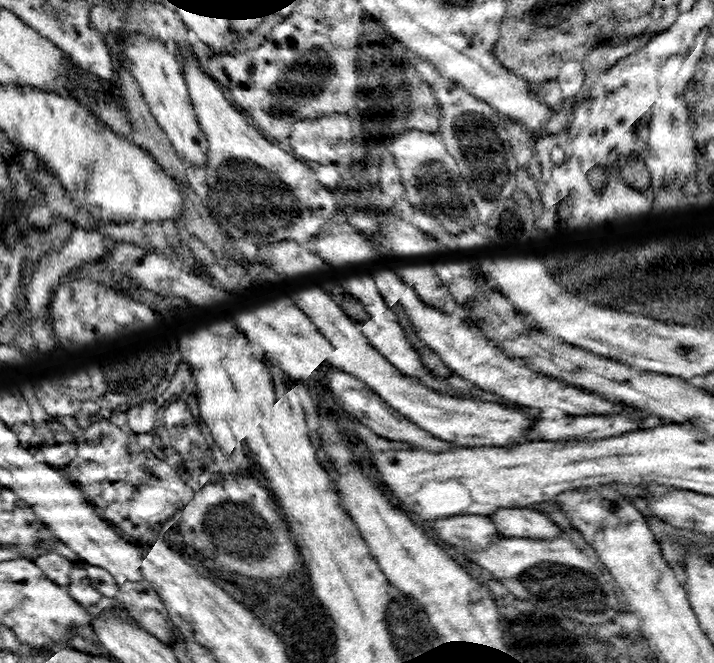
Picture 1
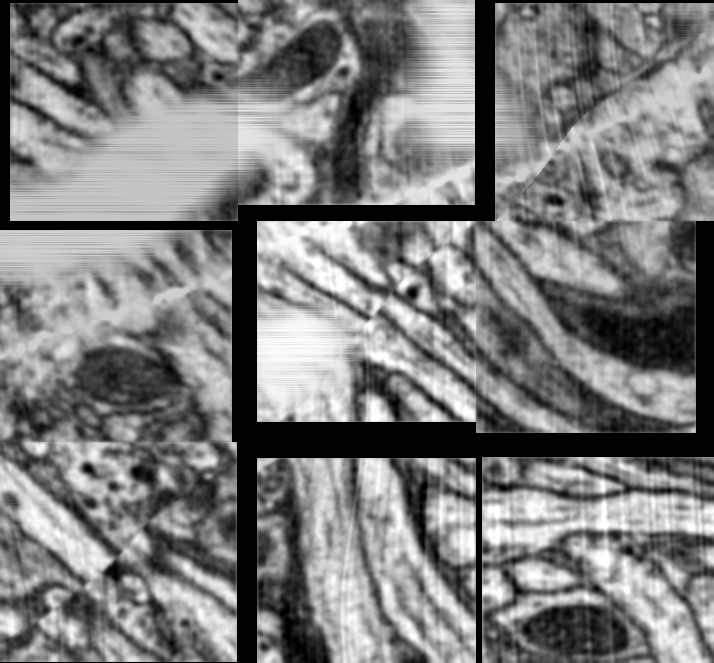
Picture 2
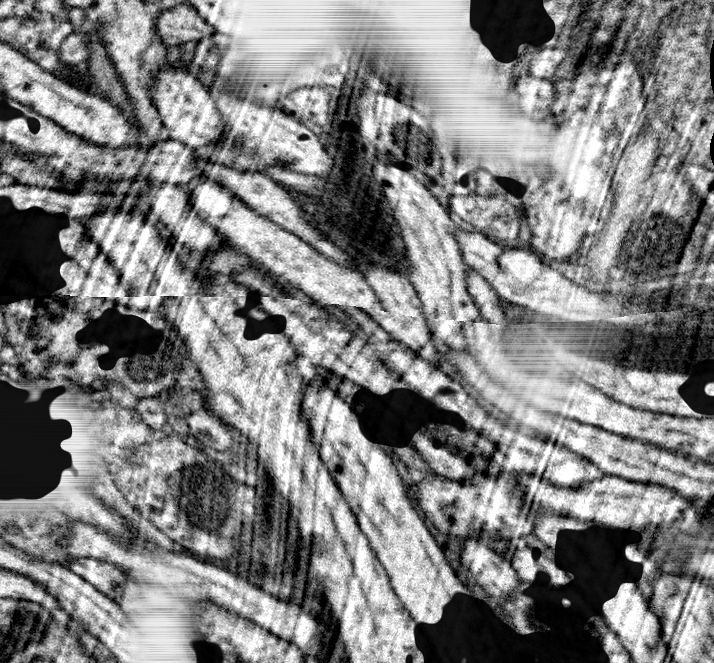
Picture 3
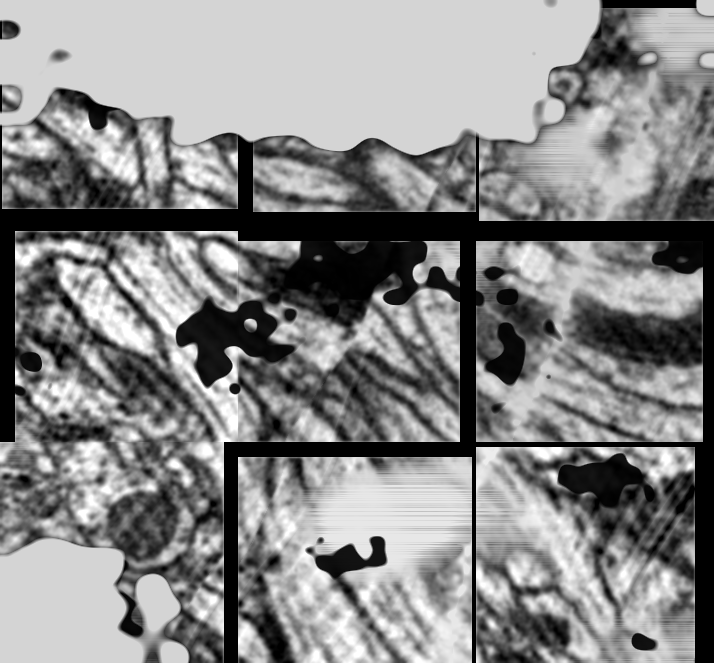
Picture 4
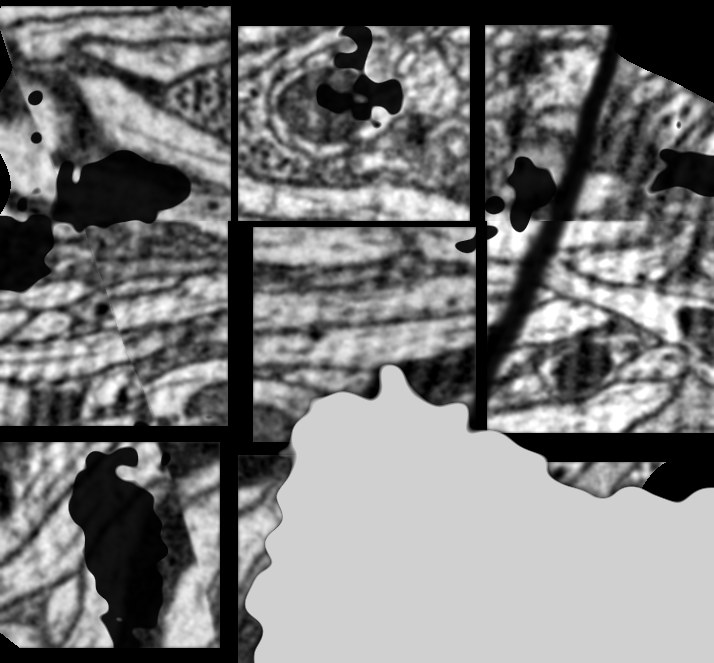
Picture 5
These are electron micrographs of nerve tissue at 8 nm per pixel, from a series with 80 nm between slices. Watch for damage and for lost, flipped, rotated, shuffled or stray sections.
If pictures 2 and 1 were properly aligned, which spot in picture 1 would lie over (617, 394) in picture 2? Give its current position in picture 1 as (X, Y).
(618, 349)

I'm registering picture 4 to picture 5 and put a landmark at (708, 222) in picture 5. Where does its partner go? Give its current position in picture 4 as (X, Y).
(44, 126)

